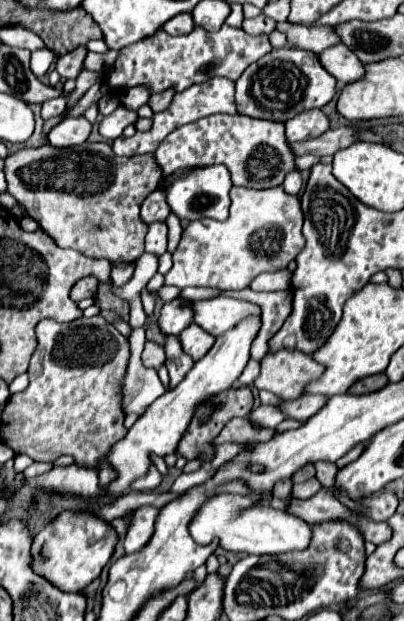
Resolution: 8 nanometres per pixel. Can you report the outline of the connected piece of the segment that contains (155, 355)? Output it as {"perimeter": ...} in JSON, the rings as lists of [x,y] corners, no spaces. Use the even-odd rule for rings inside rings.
{"perimeter":[[[146,341],[144,351],[142,351],[142,365],[144,367],[154,367],[160,369],[160,365],[164,365],[166,355],[164,355],[164,347],[160,347],[158,343]]]}

